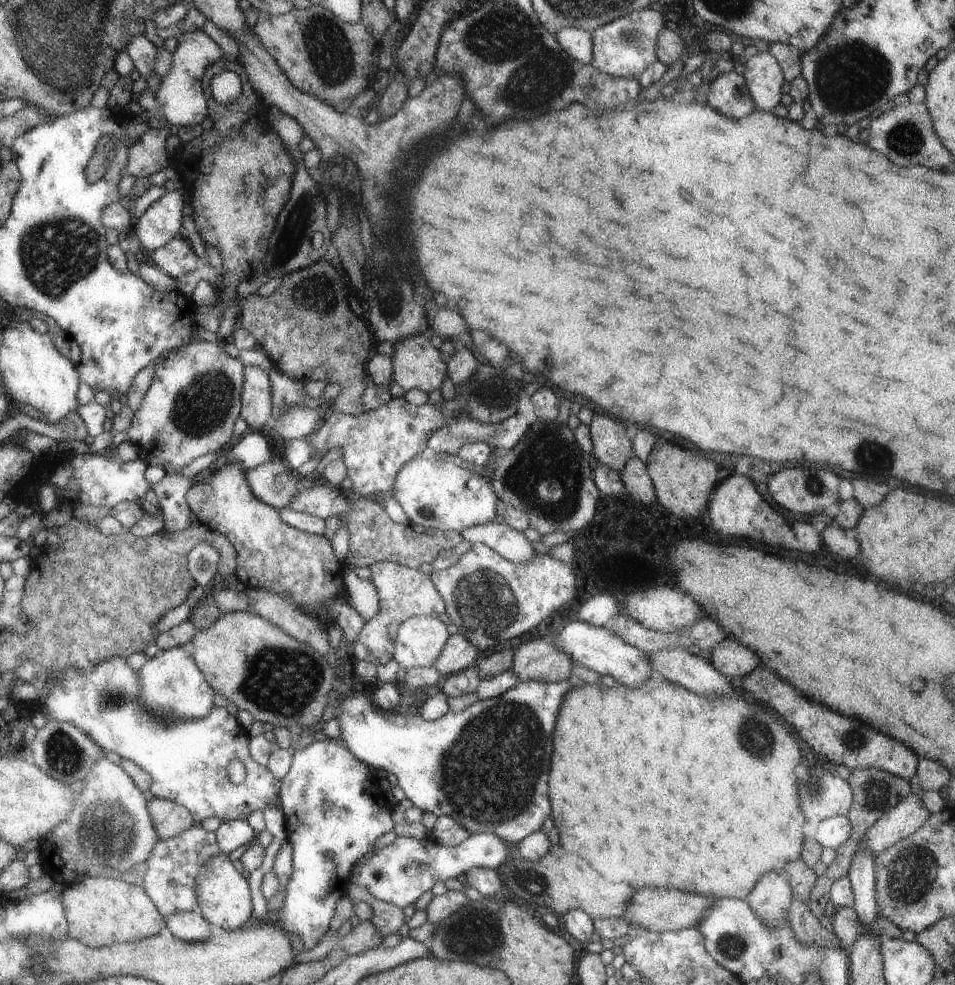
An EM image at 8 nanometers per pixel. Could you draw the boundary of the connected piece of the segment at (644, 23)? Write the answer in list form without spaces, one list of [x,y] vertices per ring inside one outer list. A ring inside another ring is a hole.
[[[649,7],[598,26],[590,32],[592,47],[589,64],[606,75],[636,79],[648,64],[657,59],[655,43],[664,26],[663,16]]]

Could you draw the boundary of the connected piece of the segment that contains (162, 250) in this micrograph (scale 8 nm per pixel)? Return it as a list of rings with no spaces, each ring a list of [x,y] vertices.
[[[181,237],[169,239],[163,246],[152,250],[149,254],[155,267],[167,276],[176,279],[203,266],[203,263]]]

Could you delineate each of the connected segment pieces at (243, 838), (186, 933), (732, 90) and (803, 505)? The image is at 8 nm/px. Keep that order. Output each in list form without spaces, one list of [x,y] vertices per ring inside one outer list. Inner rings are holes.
[[[231,819],[221,821],[214,835],[220,852],[228,854],[238,846],[253,843],[256,833],[245,819]]]
[[[197,910],[173,913],[165,917],[166,929],[183,942],[205,941],[210,937],[209,924]]]
[[[727,71],[713,79],[709,86],[707,104],[731,116],[735,120],[745,118],[753,112],[754,104],[749,96],[744,78],[735,71]]]
[[[820,466],[804,468],[783,468],[777,474],[769,476],[766,487],[775,504],[801,516],[814,514],[827,515],[830,523],[842,529],[853,529],[864,508],[853,498],[839,500],[837,496],[840,478]]]

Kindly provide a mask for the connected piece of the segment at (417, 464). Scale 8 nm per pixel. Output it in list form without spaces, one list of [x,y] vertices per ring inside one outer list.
[[[425,453],[408,460],[395,473],[392,484],[393,498],[401,506],[409,522],[435,531],[457,531],[474,524],[486,523],[495,518],[495,493],[485,476],[466,470],[451,461],[442,459],[441,454]]]

